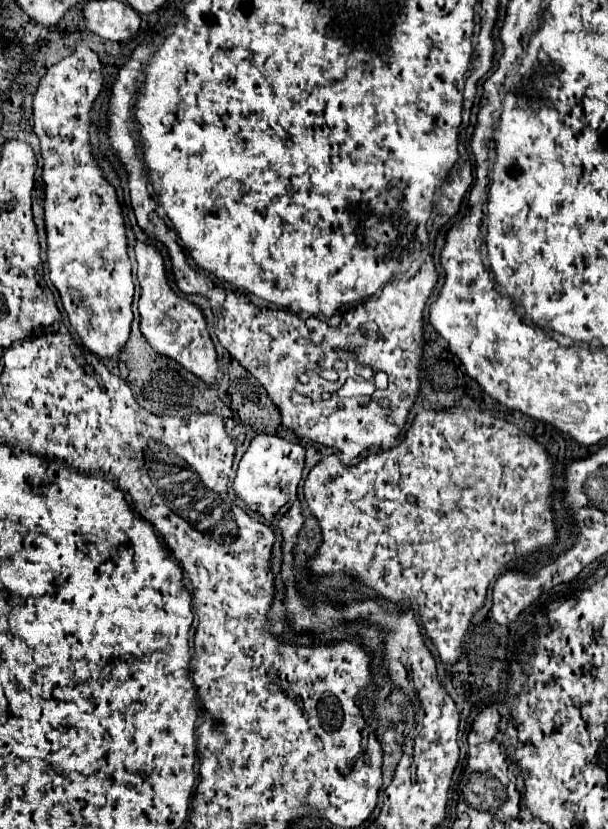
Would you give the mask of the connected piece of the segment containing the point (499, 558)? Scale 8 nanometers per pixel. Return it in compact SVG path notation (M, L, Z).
M450 409L450 411L440 411L440 413L422 411L416 415L416 419L414 419L410 431L404 435L402 443L398 447L390 449L388 453L366 457L364 461L360 461L354 467L346 467L336 459L336 455L328 455L310 471L310 475L304 483L304 499L310 507L310 511L314 513L314 517L320 521L322 537L324 537L316 559L310 561L310 569L312 569L312 573L318 573L318 575L324 575L324 573L352 575L352 577L364 581L366 585L370 585L376 593L384 595L392 603L398 603L404 599L410 599L412 603L416 603L418 611L420 611L422 625L426 629L426 635L434 641L434 645L440 653L440 659L444 663L452 665L460 657L460 639L466 635L472 615L478 609L482 609L482 605L484 605L488 583L496 575L500 575L514 559L532 555L538 549L554 543L556 527L554 527L552 509L550 509L550 503L552 503L552 477L550 475L552 475L552 461L550 461L548 453L544 451L544 447L538 445L532 437L518 431L512 423L506 423L502 419L496 419L492 415L472 411L472 409Z

